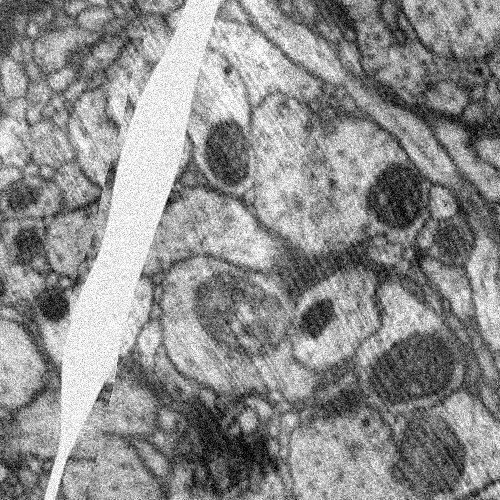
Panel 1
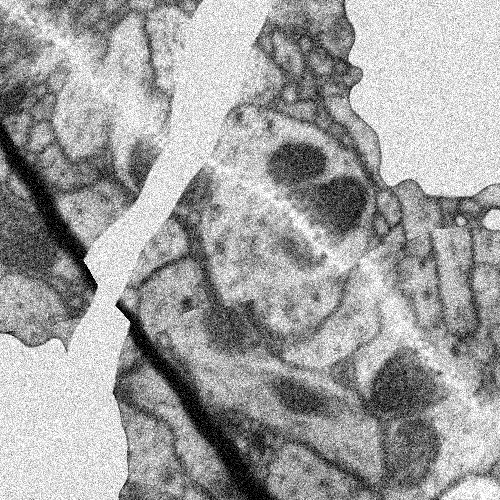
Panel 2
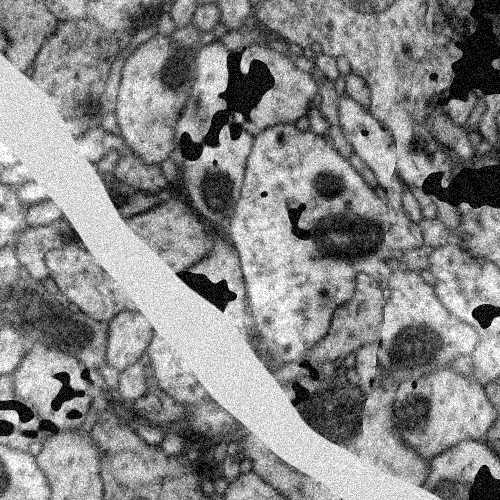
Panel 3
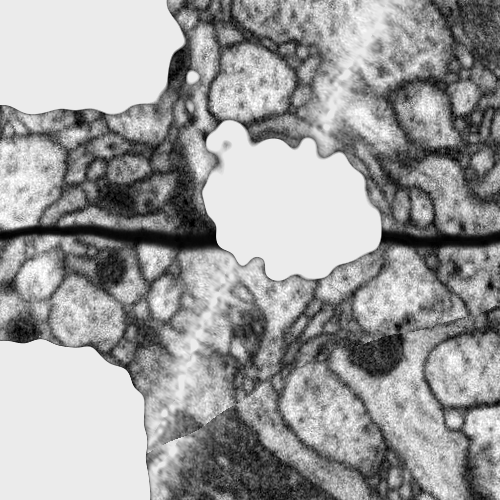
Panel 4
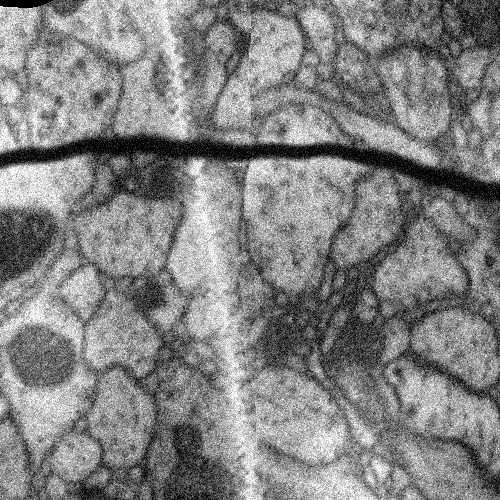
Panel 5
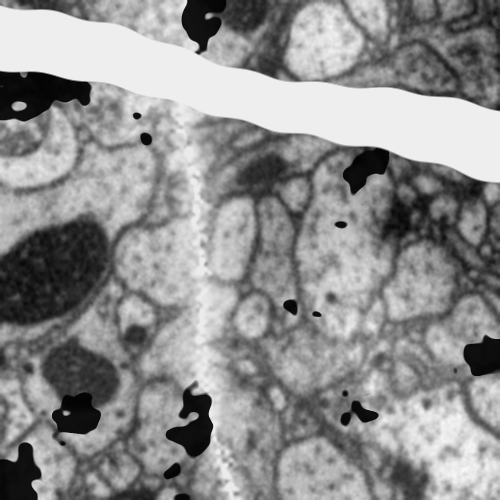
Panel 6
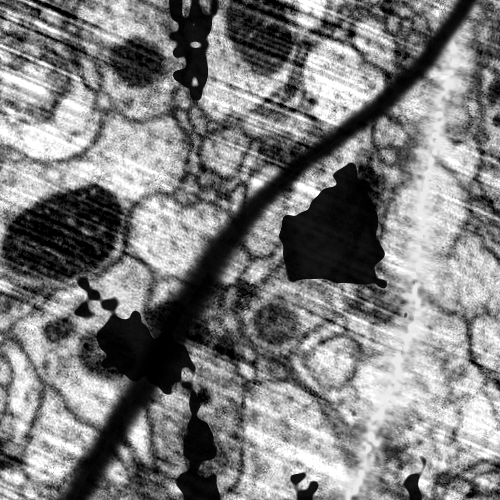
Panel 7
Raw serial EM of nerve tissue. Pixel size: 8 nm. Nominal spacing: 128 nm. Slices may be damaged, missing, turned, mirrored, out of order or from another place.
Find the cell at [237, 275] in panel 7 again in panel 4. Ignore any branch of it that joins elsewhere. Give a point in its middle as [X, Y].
[163, 298]

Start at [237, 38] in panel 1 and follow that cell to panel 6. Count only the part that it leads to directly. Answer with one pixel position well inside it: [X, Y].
[325, 45]

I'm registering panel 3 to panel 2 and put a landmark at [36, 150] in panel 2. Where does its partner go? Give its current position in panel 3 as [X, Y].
[102, 165]

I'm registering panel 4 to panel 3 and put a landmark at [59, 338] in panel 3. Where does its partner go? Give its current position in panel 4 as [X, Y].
[70, 280]

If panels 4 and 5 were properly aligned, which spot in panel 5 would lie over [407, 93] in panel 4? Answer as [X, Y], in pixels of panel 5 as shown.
[404, 75]

